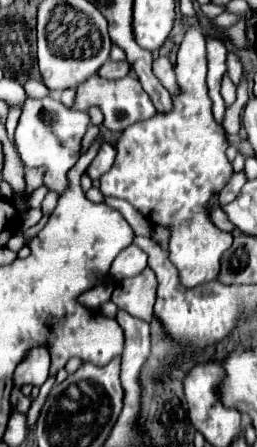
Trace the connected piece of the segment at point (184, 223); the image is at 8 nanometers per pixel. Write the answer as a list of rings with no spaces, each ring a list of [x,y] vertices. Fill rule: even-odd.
[[[192,24],[182,40],[174,72],[178,84],[178,94],[172,96],[174,108],[170,112],[156,112],[150,120],[138,122],[120,134],[116,142],[116,160],[110,172],[100,178],[100,190],[104,196],[128,200],[152,226],[156,224],[170,230],[170,262],[178,268],[180,282],[186,284],[186,288],[196,288],[218,276],[220,258],[232,244],[232,234],[214,226],[208,202],[226,186],[234,172],[226,156],[226,130],[212,116],[212,100],[206,88],[206,42],[198,24]]]

